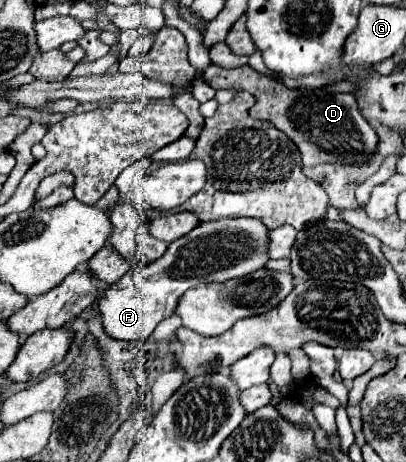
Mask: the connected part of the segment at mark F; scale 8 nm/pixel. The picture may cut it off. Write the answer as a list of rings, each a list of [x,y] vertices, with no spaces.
[[[240,217],[200,223],[186,237],[170,243],[168,251],[160,259],[128,271],[120,281],[104,291],[98,301],[102,327],[112,339],[146,341],[156,325],[174,313],[178,299],[188,289],[210,281],[228,281],[254,273],[268,261],[266,251],[268,229],[262,221]]]

